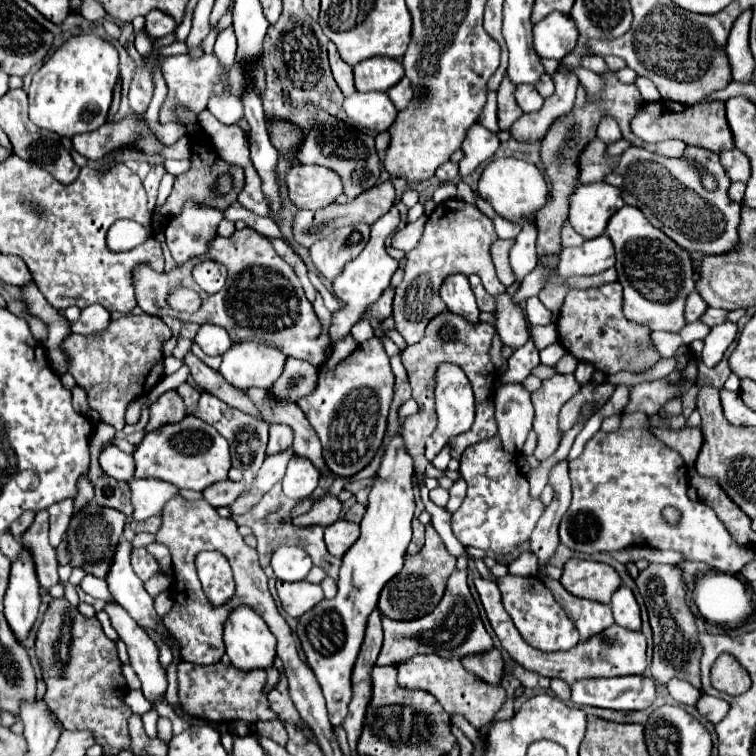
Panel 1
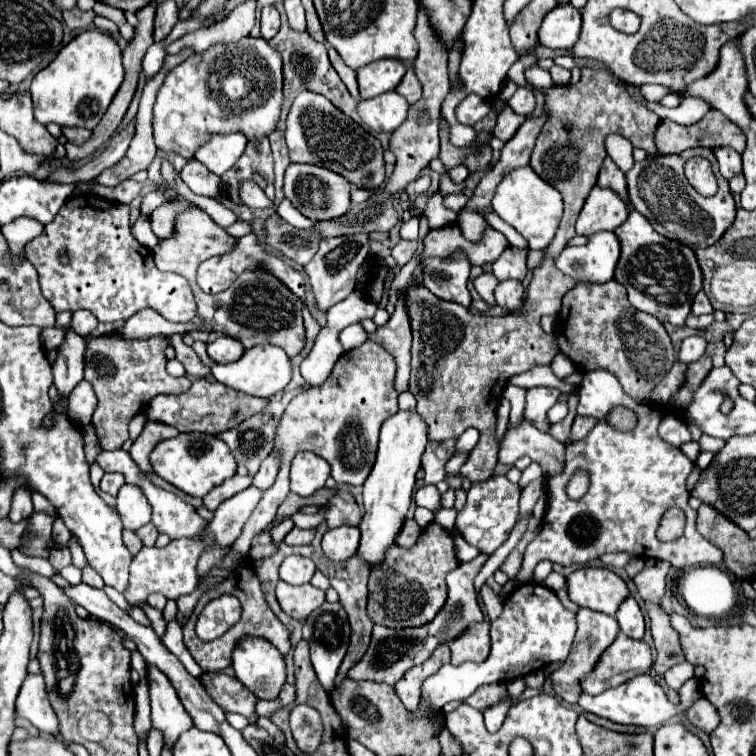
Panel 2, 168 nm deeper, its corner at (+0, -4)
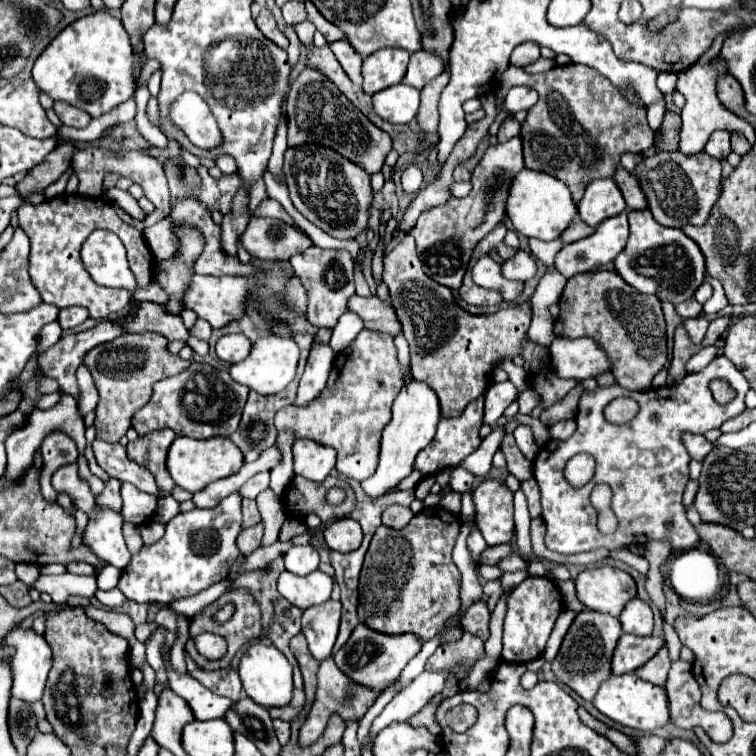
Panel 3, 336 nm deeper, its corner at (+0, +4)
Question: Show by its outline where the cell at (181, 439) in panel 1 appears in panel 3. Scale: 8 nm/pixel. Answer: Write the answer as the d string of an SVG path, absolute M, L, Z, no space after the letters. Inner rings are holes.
M178 436L172 442L172 446L168 450L168 458L166 458L166 466L168 466L168 472L174 478L174 482L192 494L202 490L210 482L216 482L220 478L234 474L236 470L240 470L242 464L244 464L244 460L242 460L240 448L226 436L214 436L208 440Z

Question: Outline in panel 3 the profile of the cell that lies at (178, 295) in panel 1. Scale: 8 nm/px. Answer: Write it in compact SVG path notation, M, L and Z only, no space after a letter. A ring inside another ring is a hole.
M56 196L52 200L42 202L40 206L24 204L20 208L20 224L30 238L30 278L34 286L40 290L44 302L54 304L56 308L66 306L84 306L90 312L90 318L102 320L108 314L122 314L128 310L132 292L126 288L106 288L92 280L80 260L82 240L86 240L94 230L104 228L120 236L122 244L128 250L128 264L132 274L136 276L136 286L146 288L150 284L150 270L152 270L152 252L144 242L142 232L132 228L130 224L122 222L116 214L114 206L102 198L88 198L88 196Z

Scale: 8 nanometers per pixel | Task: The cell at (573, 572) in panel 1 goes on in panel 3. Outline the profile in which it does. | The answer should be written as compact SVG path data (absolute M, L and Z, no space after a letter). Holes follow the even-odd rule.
M602 566L578 574L576 594L586 608L618 616L624 604L636 596L636 584L630 574L612 566Z

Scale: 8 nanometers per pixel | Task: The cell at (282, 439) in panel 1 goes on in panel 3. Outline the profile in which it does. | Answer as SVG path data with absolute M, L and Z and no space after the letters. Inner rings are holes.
M258 472L240 488L240 494L244 498L256 498L260 492L264 492L268 488L270 488L270 472Z

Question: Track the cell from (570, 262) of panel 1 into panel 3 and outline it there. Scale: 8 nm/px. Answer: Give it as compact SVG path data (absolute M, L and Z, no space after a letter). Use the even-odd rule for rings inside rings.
M626 212L616 218L604 220L594 234L566 244L556 254L556 270L564 278L572 278L576 274L584 274L590 270L598 270L612 262L626 246L628 238L628 220Z

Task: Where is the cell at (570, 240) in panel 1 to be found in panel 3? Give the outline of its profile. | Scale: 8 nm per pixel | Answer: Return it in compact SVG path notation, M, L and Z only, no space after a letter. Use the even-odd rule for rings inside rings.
M576 216L568 228L562 232L560 240L562 240L564 244L569 244L576 240L585 238L586 236L590 236L592 232L594 232L594 228L584 224L584 222Z

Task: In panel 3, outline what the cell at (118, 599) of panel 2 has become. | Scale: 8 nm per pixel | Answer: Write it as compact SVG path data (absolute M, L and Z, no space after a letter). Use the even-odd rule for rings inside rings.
M104 566L98 572L98 588L100 590L112 590L112 588L116 588L118 578L120 578L120 570L116 570L114 566Z

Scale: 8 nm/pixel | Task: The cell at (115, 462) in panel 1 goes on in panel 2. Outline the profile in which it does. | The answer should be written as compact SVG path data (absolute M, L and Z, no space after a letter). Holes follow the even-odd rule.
M104 474L102 482L100 482L100 490L110 494L110 496L116 496L122 484L124 484L124 476L122 474Z

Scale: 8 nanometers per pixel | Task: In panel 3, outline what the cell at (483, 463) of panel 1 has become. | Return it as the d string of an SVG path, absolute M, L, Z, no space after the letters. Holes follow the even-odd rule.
M484 478L472 492L476 508L476 526L488 546L506 544L514 536L512 492L502 480Z

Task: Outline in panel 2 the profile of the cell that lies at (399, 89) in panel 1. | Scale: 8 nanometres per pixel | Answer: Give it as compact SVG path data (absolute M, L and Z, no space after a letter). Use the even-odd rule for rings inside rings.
M412 68L404 74L402 82L396 86L396 92L402 94L410 104L414 104L414 102L420 100L420 96L422 96L422 86L420 86L420 80L416 78L416 74L414 74Z

